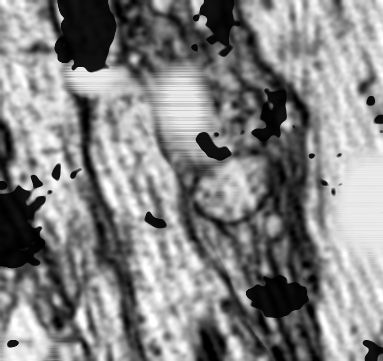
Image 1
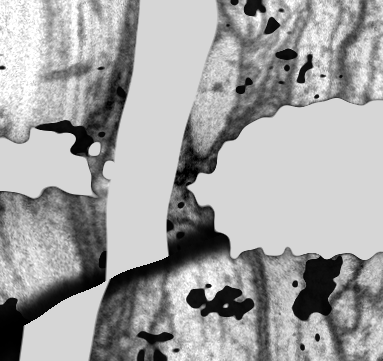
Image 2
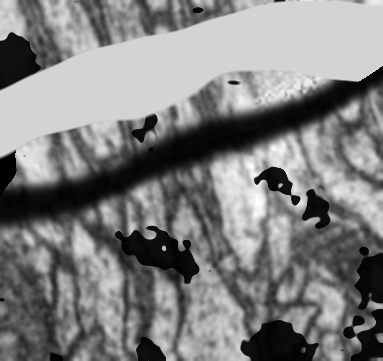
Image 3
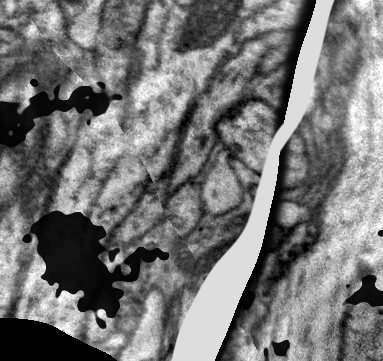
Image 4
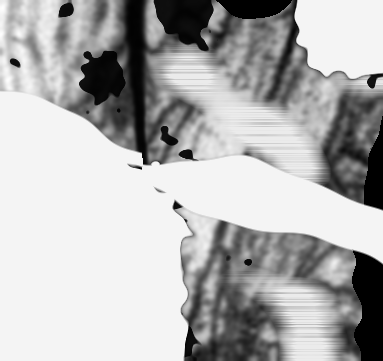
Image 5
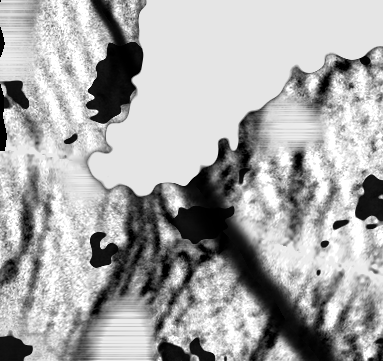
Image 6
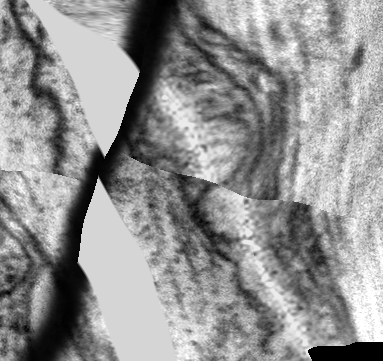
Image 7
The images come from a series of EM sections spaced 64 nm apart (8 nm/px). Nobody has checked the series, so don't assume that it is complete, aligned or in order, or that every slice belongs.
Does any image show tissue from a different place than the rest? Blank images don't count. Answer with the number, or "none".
3

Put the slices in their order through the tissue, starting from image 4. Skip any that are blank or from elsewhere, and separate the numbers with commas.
4, 5, 1, 7, 2, 6

